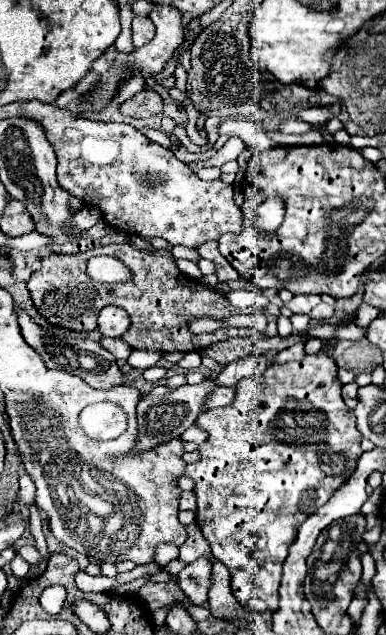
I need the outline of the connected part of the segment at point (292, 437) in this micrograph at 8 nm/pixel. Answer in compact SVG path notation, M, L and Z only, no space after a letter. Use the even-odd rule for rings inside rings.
M334 339L326 341L316 355L304 355L300 361L290 361L284 365L270 365L262 375L242 379L236 385L236 397L230 405L220 409L210 409L202 413L196 421L210 435L208 441L198 447L202 459L186 467L188 477L192 477L196 483L194 487L194 493L198 497L196 523L202 535L208 539L212 547L212 555L228 567L232 575L232 593L240 605L246 605L248 599L252 597L260 597L268 603L270 611L276 609L280 569L284 557L288 555L288 547L296 539L296 529L306 521L310 511L316 511L320 505L324 505L332 497L332 493L352 475L352 469L356 469L356 457L360 457L362 453L360 451L362 435L356 429L356 417L346 407L340 395L342 383L338 379L338 365L332 353L328 353L328 347L332 343ZM300 413L322 415L324 423L320 431L306 431L306 421L304 421L306 415ZM274 429L282 429L282 431L288 429L288 435L282 437Z

